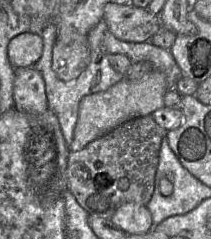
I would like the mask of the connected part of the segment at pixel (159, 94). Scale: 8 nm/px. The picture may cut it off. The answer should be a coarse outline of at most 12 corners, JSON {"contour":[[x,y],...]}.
{"contour":[[165,75],[124,77],[80,102],[70,150],[163,108]]}

